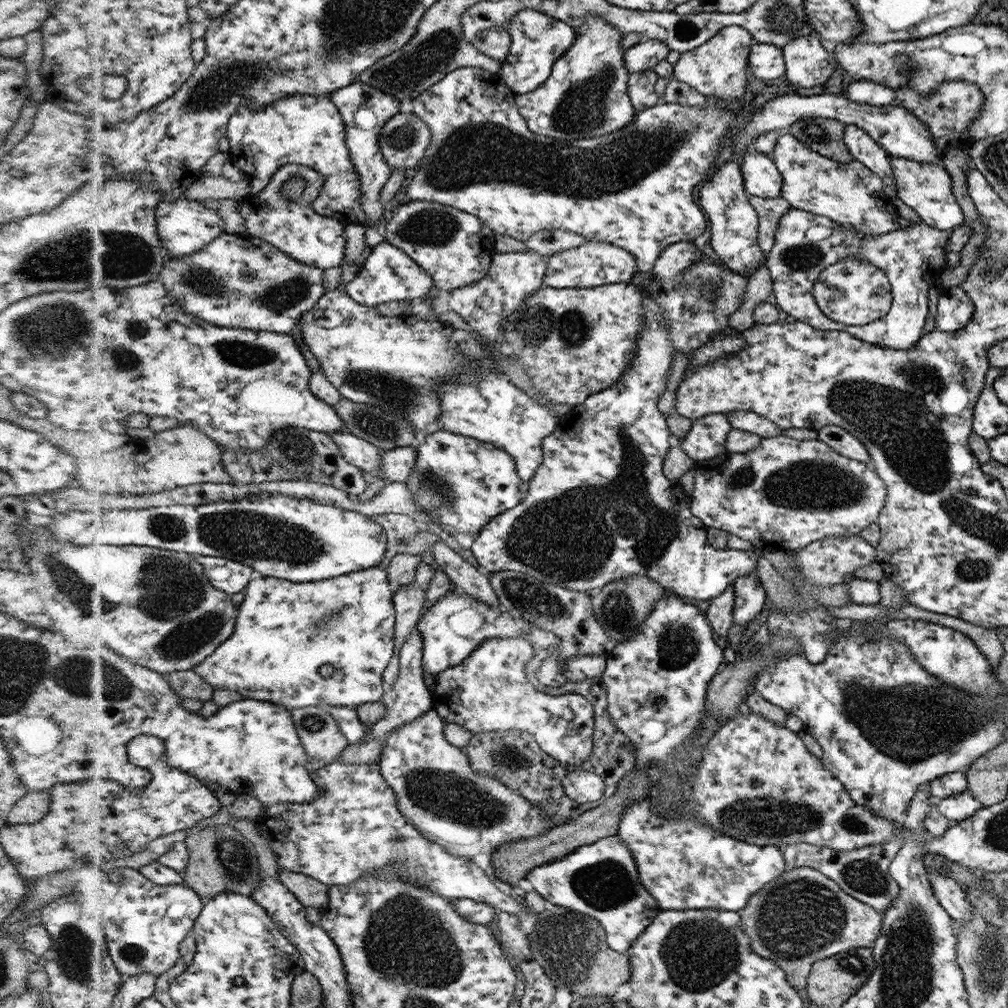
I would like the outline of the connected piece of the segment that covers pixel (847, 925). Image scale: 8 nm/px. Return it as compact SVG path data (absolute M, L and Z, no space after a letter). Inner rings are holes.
M800 867L785 870L778 879L771 880L762 890L751 896L746 908L738 912L743 928L751 938L751 948L760 956L768 957L783 969L791 987L804 990L808 986L814 964L819 960L850 951L852 948L868 948L882 935L883 916L871 905L864 904L846 893L831 877L824 876L818 868Z

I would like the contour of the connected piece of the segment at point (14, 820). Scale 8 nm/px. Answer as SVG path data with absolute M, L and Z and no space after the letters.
M48 790L28 791L10 811L7 822L13 825L38 822L49 811L51 794Z

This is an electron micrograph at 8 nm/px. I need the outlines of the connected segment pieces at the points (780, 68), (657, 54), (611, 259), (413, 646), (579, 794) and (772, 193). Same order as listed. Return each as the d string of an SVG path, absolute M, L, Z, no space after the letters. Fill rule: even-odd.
M754 43L749 59L752 74L762 81L771 81L786 75L786 62L782 47Z
M642 40L625 50L624 61L630 72L648 71L666 59L670 50L663 40Z
M585 240L585 243L580 246L547 257L546 261L544 286L557 289L594 288L608 284L628 283L639 272L634 253L607 241Z
M415 628L411 636L407 638L407 642L404 643L402 650L398 653L398 678L396 678L394 684L386 686L386 691L383 693L381 701L386 705L387 714L370 727L367 740L384 737L392 729L401 727L403 724L417 719L421 714L432 708L432 692L427 689L426 679L424 679L423 651L424 642L422 632L419 632L419 629Z
M582 769L580 772L576 770L567 774L567 778L563 780L563 788L572 800L589 803L599 800L605 787L599 775Z
M754 151L744 152L742 172L748 196L773 199L782 196L783 177L772 157Z

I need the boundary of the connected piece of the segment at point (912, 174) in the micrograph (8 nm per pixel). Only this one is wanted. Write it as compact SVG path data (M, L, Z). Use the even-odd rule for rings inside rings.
M893 156L892 168L897 197L916 211L923 224L941 231L952 231L966 222L963 209L952 191L952 176L941 164L921 163Z

